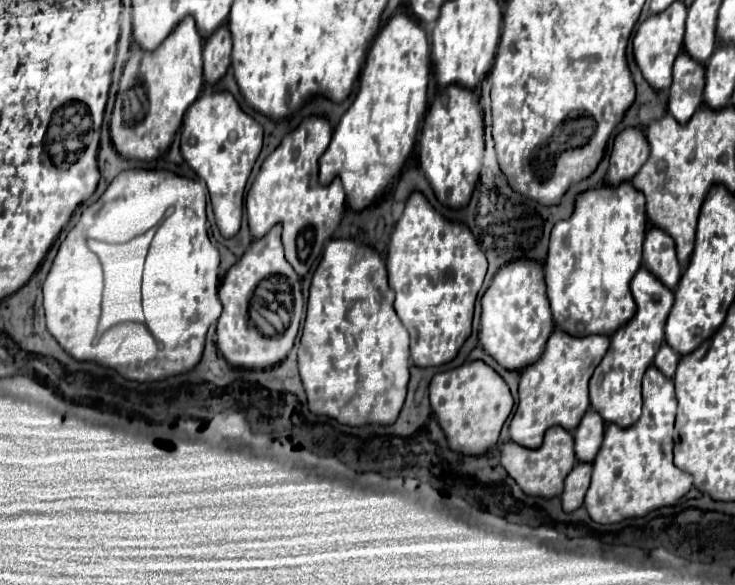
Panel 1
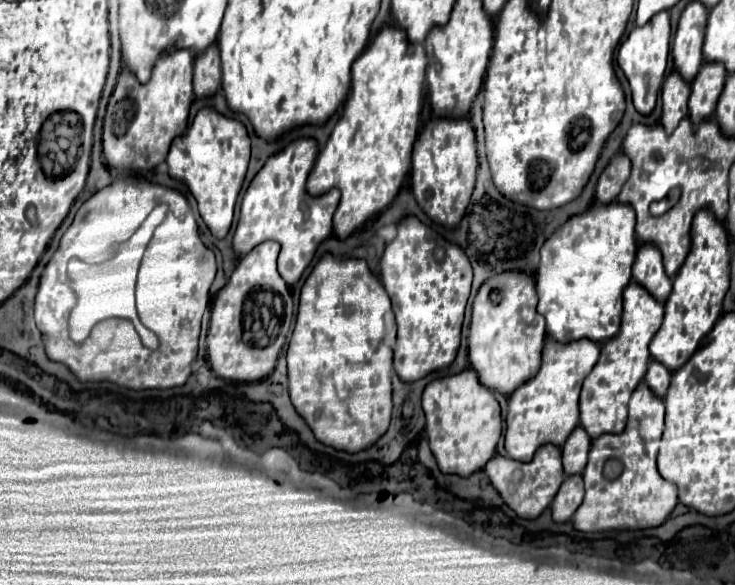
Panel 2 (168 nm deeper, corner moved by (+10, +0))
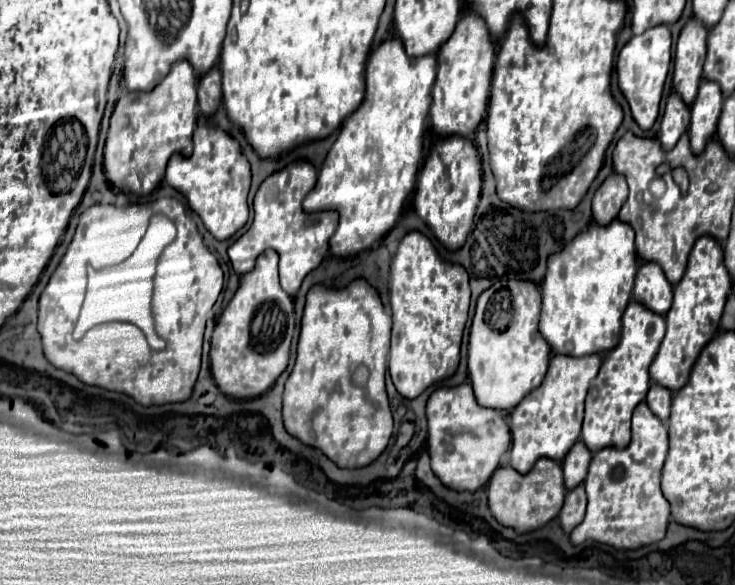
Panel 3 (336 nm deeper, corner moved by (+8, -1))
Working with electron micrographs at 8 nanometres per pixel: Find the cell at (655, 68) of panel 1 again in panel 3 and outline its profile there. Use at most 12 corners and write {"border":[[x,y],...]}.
{"border":[[653,26],[619,52],[617,82],[633,120],[657,120],[671,32]]}

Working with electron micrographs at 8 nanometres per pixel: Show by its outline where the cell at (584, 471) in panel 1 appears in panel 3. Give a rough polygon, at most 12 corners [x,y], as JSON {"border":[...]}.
{"border":[[583,484],[567,492],[559,514],[561,528],[569,534],[583,522]]}

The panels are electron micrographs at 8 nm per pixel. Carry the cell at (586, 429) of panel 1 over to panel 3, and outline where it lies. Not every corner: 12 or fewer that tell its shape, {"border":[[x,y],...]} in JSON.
{"border":[[577,442],[565,460],[565,488],[579,486],[591,462],[591,452]]}

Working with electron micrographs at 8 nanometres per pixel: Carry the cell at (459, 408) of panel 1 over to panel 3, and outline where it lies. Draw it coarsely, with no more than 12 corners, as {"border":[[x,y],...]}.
{"border":[[469,384],[427,402],[431,468],[475,492],[497,470],[511,432]]}

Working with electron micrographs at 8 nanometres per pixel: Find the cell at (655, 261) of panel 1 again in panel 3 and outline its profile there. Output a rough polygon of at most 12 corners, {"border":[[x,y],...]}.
{"border":[[657,264],[635,276],[633,300],[667,314],[673,286]]}

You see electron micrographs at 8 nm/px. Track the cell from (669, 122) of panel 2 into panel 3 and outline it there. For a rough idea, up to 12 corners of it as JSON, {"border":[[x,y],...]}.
{"border":[[677,94],[665,106],[659,132],[671,150],[689,130],[689,108]]}

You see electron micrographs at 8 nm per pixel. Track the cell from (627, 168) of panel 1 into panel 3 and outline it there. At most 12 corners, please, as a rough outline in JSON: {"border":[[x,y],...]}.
{"border":[[611,174],[593,196],[593,220],[613,222],[625,202],[625,178]]}

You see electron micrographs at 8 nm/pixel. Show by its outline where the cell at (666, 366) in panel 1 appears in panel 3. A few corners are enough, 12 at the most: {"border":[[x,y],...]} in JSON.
{"border":[[659,384],[645,398],[651,412],[667,422],[671,392]]}

